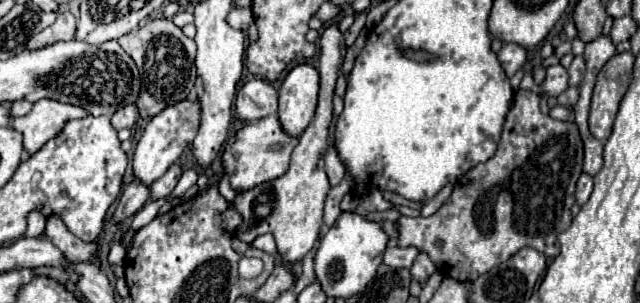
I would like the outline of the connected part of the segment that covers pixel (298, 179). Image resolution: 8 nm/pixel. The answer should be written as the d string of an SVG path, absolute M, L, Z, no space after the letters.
M331 24L321 34L321 64L319 64L319 104L317 104L315 118L309 124L309 128L299 136L299 144L293 150L289 170L271 182L265 182L253 190L247 190L243 194L237 194L233 204L235 210L241 214L243 224L239 226L239 232L235 232L235 238L239 238L245 244L251 244L261 234L273 234L277 244L277 256L283 264L295 264L299 262L317 242L319 228L323 224L323 204L325 196L329 192L329 180L325 174L325 152L329 146L329 124L333 116L333 90L339 76L339 68L345 56L345 44L343 34L339 32L337 24Z

